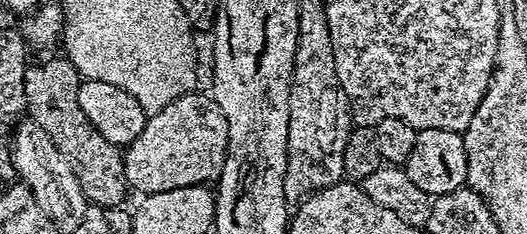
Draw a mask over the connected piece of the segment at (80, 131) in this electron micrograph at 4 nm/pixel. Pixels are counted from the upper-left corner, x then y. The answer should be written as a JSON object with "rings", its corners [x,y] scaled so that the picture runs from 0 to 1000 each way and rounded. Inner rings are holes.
{"rings":[[[123,244],[89,252],[83,269],[61,265],[47,312],[47,415],[51,419],[49,487],[97,590],[101,620],[116,658],[133,684],[144,675],[148,645],[165,645],[152,671],[142,714],[142,748],[159,791],[182,799],[182,855],[203,876],[231,872],[231,850],[245,829],[241,752],[233,739],[235,650],[216,611],[199,603],[176,534],[169,534],[169,500],[154,466],[146,432],[146,380],[154,325],[146,291]]]}

